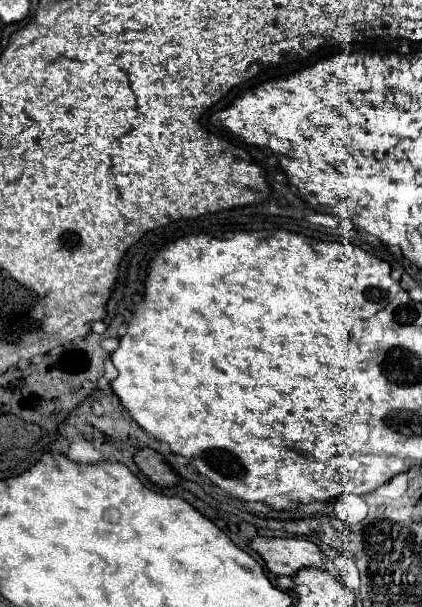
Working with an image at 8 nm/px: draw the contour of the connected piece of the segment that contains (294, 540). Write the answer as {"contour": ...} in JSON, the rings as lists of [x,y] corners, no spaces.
{"contour":[[[254,537],[248,545],[264,559],[268,571],[274,575],[292,577],[302,567],[326,569],[324,555],[318,545],[302,537]]]}

